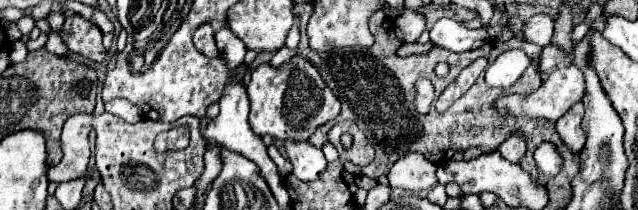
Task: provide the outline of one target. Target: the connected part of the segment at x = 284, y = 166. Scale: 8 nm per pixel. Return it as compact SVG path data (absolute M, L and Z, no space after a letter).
M272 144L272 146L268 146L268 154L270 154L270 158L278 164L278 170L280 170L280 174L282 174L282 178L286 178L286 174L290 174L292 172L292 164L278 152L278 148Z

